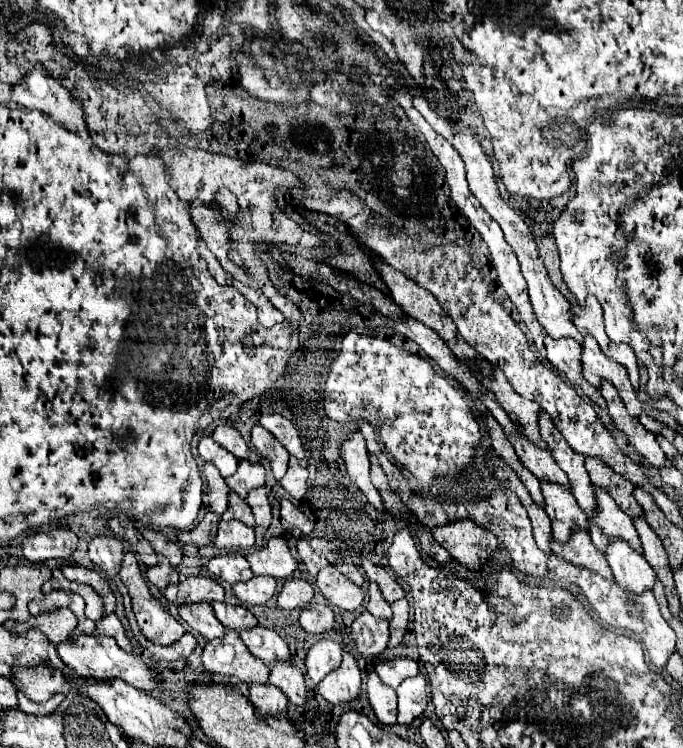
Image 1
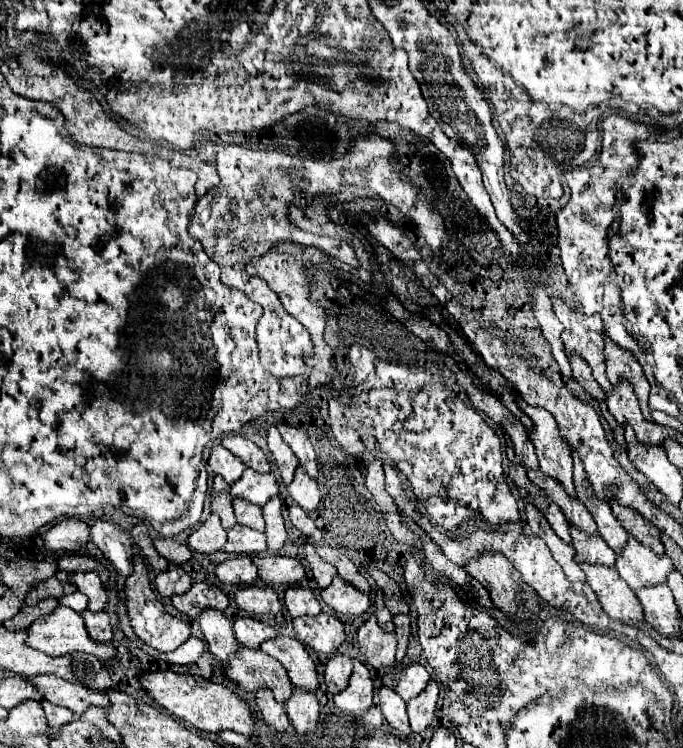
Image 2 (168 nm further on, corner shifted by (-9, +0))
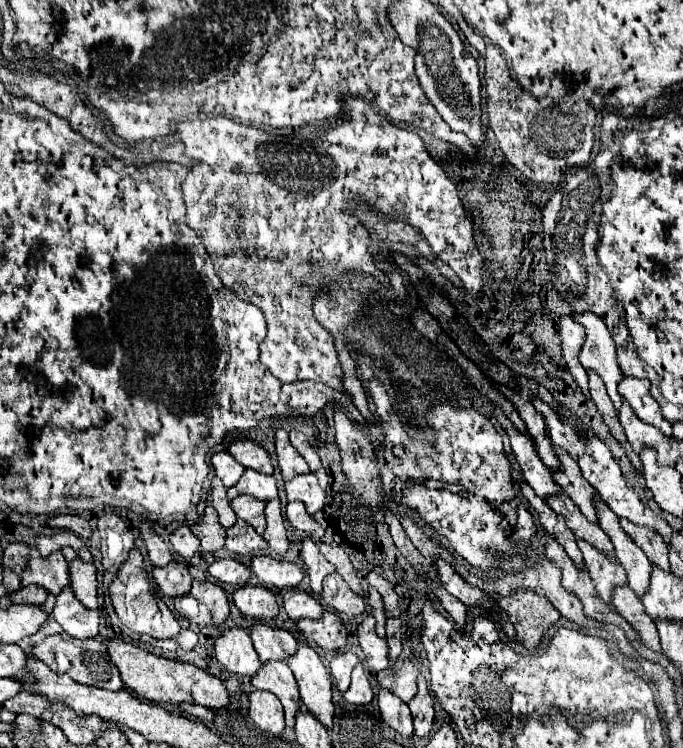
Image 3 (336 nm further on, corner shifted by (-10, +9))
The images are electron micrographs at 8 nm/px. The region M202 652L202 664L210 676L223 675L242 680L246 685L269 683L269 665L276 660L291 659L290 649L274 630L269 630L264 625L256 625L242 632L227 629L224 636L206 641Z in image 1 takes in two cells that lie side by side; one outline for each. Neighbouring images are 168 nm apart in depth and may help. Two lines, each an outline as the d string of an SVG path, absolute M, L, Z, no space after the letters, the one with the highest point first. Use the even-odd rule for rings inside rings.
M264 625L242 630L238 636L246 644L248 651L264 664L272 665L276 660L291 659L290 649L285 640Z
M227 629L223 637L206 641L201 655L205 670L210 676L238 678L246 685L269 683L269 665L253 656L238 634Z

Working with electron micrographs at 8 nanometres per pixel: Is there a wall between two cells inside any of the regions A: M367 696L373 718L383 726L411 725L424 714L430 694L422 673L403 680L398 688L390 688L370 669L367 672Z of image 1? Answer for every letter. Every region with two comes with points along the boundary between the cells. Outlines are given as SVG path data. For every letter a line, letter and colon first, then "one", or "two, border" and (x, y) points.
A: two, border (395, 689), (396, 706), (397, 723)

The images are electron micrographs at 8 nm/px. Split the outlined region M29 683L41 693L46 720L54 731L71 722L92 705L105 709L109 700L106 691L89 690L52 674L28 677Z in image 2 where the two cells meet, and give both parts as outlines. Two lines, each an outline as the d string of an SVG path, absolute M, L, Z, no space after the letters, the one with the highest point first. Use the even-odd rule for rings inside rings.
M52 674L28 677L28 680L44 701L67 708L75 715L84 714L92 705L105 709L109 703L106 691L89 690Z
M44 700L40 701L40 704L43 707L49 727L54 731L60 730L60 728L64 727L64 724L76 718L76 715L67 708L53 705Z

